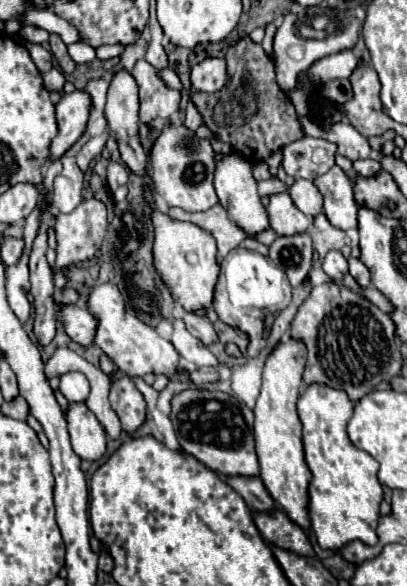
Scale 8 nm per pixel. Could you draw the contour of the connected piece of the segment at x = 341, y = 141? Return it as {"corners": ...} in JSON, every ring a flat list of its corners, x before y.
{"corners":[[302,116,300,124,308,136,316,136,316,138,334,142,338,146,338,154,346,156,352,162,360,160,360,158,368,158,372,152,368,140,348,122,334,122,332,126,322,128,320,124,312,122,312,118]]}

